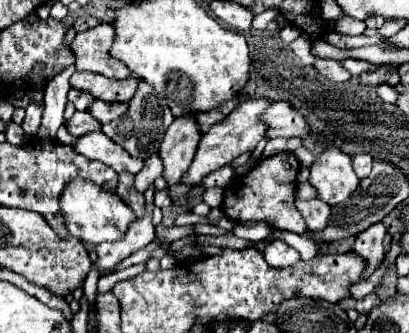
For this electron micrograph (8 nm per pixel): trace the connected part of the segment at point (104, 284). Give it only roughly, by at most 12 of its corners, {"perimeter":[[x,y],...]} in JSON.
{"perimeter":[[137,264],[101,276],[97,294],[111,291],[117,282],[134,277],[146,264]]}

